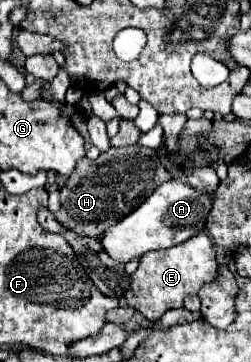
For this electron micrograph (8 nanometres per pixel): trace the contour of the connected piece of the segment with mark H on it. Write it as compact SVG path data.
M143 146L109 148L107 152L101 152L97 160L79 160L75 174L71 174L67 184L61 188L61 210L55 218L81 236L99 238L107 228L135 210L151 190L167 180L171 180L171 174L155 150Z

